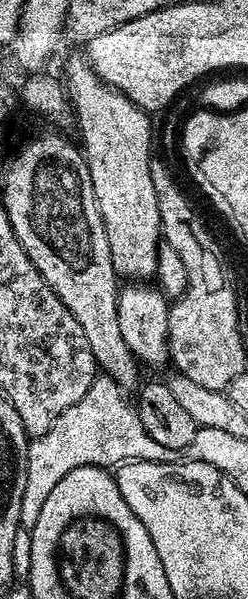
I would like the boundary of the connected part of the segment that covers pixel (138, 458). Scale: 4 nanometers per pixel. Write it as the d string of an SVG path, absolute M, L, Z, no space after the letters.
M99 376L92 388L72 404L55 420L52 428L44 436L33 439L28 448L28 476L24 480L24 500L20 500L20 520L29 528L40 517L40 508L48 500L52 488L72 472L72 468L101 466L114 468L124 462L177 462L179 451L164 448L164 444L152 440L140 424L137 409L128 399L127 391L122 390L116 380Z

